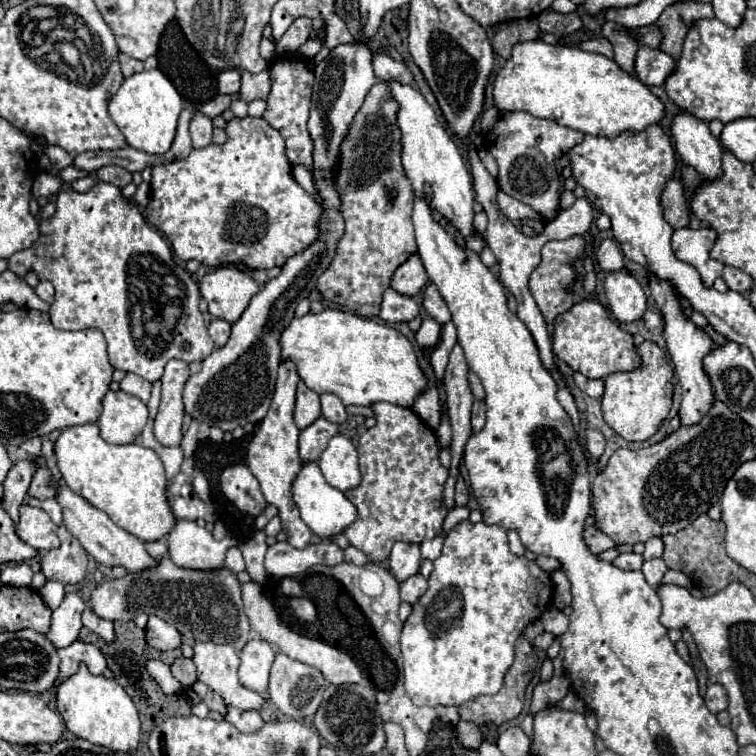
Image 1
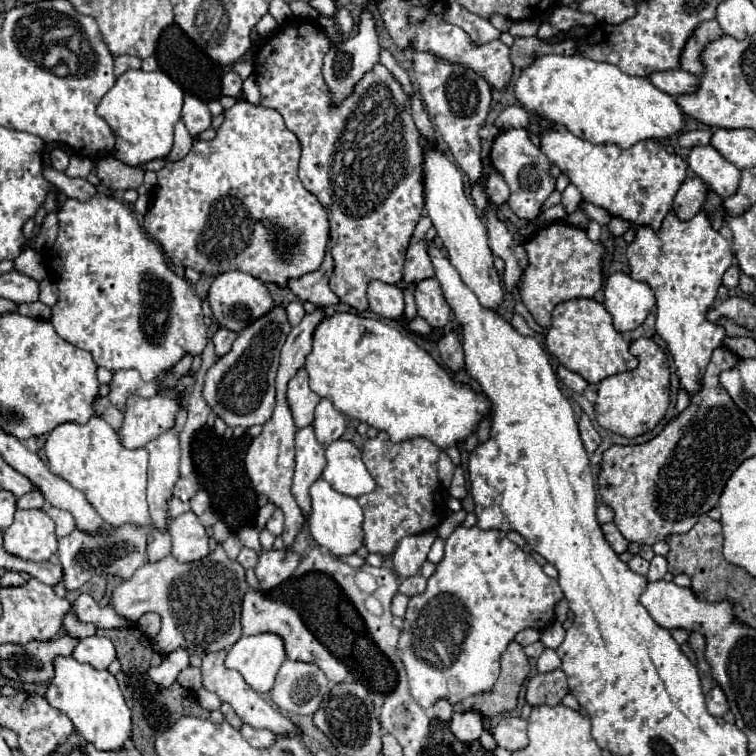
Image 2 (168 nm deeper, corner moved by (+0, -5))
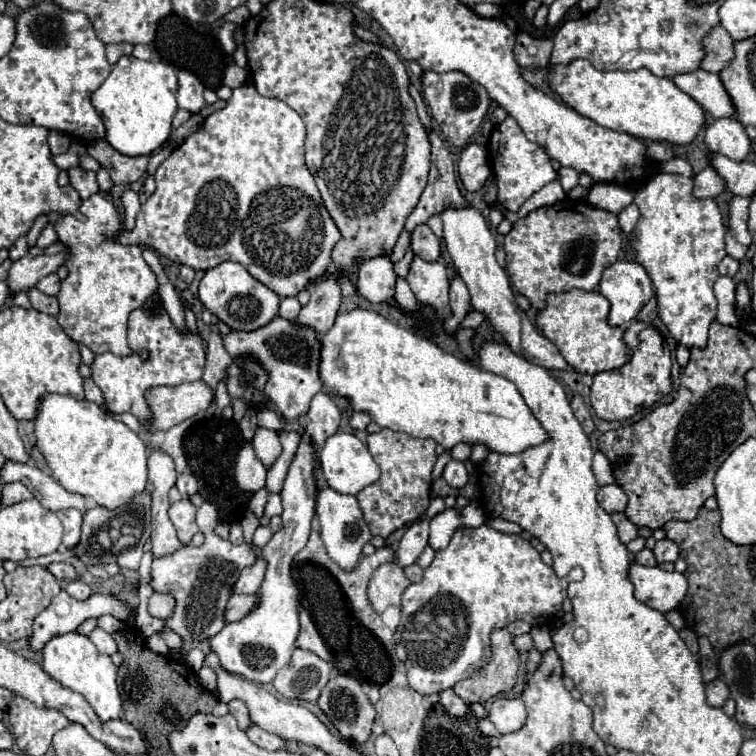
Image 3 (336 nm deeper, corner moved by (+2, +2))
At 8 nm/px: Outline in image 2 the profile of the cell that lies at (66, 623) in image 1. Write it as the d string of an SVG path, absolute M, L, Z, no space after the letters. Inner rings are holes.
M68 612L68 614L64 616L62 626L64 626L66 634L68 634L68 636L72 636L72 638L76 638L76 640L82 640L82 638L94 636L94 632L96 632L96 626L80 622L80 620L78 620L78 616L76 616L74 612Z

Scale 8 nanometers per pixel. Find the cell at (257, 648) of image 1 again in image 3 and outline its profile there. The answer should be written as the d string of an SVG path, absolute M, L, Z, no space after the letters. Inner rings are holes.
M296 421L286 423L288 431L298 431L302 435L300 447L296 451L296 457L288 469L288 477L282 487L282 523L284 527L274 533L274 537L260 549L262 559L266 561L266 577L260 585L260 591L256 593L258 603L256 607L240 621L236 623L226 623L222 631L218 631L210 639L210 651L218 655L220 665L232 673L240 675L248 681L268 685L274 681L276 673L288 663L292 657L292 651L296 649L294 641L298 637L300 625L298 625L298 607L300 607L300 589L296 581L292 579L290 573L290 563L294 555L306 545L310 527L312 527L312 517L314 517L314 507L316 507L316 485L314 485L314 463L316 463L316 449L304 427Z

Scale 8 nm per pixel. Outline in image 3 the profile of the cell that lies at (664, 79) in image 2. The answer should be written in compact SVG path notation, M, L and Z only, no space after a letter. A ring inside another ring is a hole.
M698 69L694 73L678 75L674 77L674 83L688 93L692 99L696 99L712 117L732 117L736 113L734 103L724 89L722 79L716 73L708 73L704 69Z

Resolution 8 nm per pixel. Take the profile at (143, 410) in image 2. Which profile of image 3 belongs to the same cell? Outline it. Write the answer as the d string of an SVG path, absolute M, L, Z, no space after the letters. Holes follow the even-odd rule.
M202 379L176 387L154 387L146 393L152 407L152 431L168 431L184 419L208 409L214 401L214 391Z

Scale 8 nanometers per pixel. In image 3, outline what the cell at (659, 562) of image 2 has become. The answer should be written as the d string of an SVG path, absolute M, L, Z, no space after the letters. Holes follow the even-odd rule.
M662 539L656 543L654 547L654 555L656 555L656 561L658 563L664 563L664 561L676 561L678 559L678 545L672 541L672 539Z

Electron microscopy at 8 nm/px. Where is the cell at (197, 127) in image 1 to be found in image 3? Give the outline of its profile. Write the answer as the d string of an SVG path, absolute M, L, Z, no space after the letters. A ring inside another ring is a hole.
M180 71L178 73L178 107L188 109L190 113L198 113L204 107L204 97L202 97L204 85L198 81L198 77L190 71Z

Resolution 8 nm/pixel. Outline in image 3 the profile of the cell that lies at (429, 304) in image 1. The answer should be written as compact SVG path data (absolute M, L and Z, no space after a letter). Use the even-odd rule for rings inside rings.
M414 255L406 281L410 283L412 293L424 305L432 305L440 319L448 315L448 275L446 267L440 261L424 261Z

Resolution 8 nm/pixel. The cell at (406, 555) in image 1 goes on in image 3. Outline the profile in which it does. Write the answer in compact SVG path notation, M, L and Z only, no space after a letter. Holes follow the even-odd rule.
M420 521L412 525L400 539L396 549L396 563L400 567L412 565L426 545L428 545L428 521Z

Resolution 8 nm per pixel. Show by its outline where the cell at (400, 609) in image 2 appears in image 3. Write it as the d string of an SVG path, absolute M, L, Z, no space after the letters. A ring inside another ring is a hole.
M384 563L368 581L368 599L376 613L382 613L386 607L400 607L400 597L410 585L410 579L404 575L404 569L396 563Z

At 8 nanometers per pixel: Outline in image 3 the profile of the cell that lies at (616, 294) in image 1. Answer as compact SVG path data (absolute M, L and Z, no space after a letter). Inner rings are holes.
M616 261L598 283L598 291L610 301L608 323L628 325L654 295L652 281L640 263Z

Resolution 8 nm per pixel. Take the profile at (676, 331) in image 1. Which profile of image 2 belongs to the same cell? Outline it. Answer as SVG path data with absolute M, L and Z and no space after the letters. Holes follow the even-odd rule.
M670 212L660 232L642 228L634 242L628 246L630 276L646 282L656 296L656 332L668 344L676 364L680 386L694 396L702 388L704 370L710 362L714 348L722 346L724 328L706 320L710 304L722 286L722 274L734 264L730 242L712 230L706 214L696 214L692 220L682 222Z

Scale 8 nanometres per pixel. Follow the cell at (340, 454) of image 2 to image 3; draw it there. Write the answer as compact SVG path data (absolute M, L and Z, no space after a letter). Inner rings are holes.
M336 431L332 437L326 439L324 449L317 451L316 457L318 463L322 463L328 485L338 493L358 495L358 491L362 491L364 487L368 487L380 479L380 467L372 459L372 455L368 453L368 447L352 433L338 433Z

